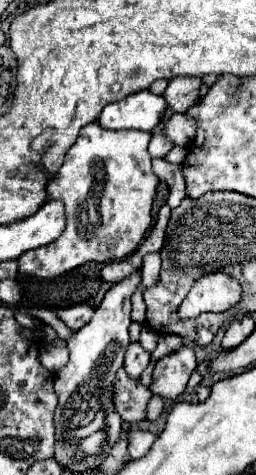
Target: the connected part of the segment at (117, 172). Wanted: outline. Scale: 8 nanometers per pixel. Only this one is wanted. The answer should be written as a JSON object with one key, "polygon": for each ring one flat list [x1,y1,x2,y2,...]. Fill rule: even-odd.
{"polygon":[[98,122,84,126,76,142,66,152,64,164,56,178,48,184,48,198,62,200,66,206,66,230,64,234,42,248,28,250,18,258,18,272,36,276,36,278,58,278,64,272,70,272,88,262,116,262,124,260,140,246,144,234,152,224,152,202,158,188,158,178,152,172,152,156,148,154,150,134,140,130,104,130]]}

